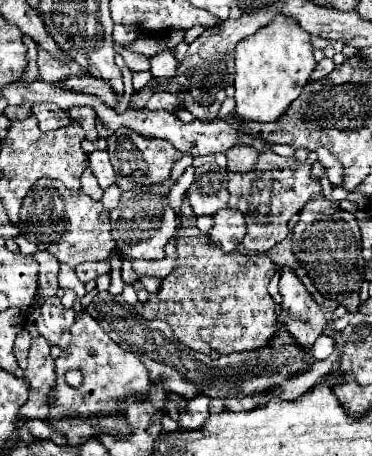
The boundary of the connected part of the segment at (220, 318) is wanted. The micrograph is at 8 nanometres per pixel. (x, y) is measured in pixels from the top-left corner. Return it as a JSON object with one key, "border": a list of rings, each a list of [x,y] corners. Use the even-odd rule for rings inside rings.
{"border":[[[185,197],[185,203],[183,203],[183,207],[181,207],[181,215],[183,215],[183,225],[181,225],[179,235],[177,235],[177,261],[175,261],[175,267],[173,267],[173,271],[163,279],[161,289],[159,289],[147,303],[137,303],[137,305],[135,305],[135,313],[141,315],[143,319],[163,319],[163,321],[167,321],[167,323],[171,325],[173,333],[177,335],[177,339],[179,339],[181,343],[185,343],[187,347],[191,347],[193,351],[203,351],[203,353],[207,353],[207,347],[215,347],[215,351],[229,355],[229,353],[255,351],[255,349],[267,347],[269,341],[277,335],[277,305],[275,305],[275,301],[271,299],[271,295],[267,293],[267,285],[269,285],[269,281],[271,281],[273,275],[275,275],[275,265],[273,265],[273,261],[271,261],[267,255],[249,257],[249,255],[241,255],[241,253],[223,253],[221,249],[211,247],[209,241],[207,241],[207,235],[201,233],[195,225],[191,225],[191,219],[197,219],[197,217],[191,213],[191,207],[187,205],[187,197]]]}

